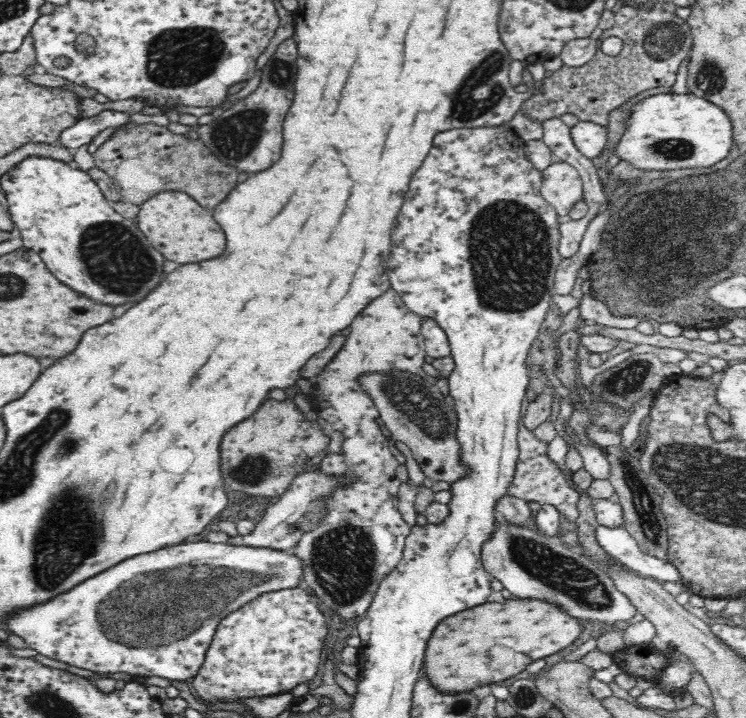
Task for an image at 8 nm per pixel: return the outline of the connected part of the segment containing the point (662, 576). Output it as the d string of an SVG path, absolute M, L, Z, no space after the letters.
M599 525L595 535L598 545L611 557L627 566L630 571L633 570L659 582L680 582L678 569L668 560L642 552L637 540L626 531L625 527L612 529Z

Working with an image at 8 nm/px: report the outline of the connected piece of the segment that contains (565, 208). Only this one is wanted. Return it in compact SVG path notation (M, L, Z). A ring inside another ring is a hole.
M556 161L542 171L541 193L554 210L564 216L583 199L582 180L570 164Z

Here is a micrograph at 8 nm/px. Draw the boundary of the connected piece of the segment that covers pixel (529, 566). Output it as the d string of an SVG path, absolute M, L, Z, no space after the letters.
M497 516L496 528L482 543L481 559L490 576L502 582L511 596L538 599L560 605L568 615L593 620L597 627L609 629L612 625L627 625L637 608L622 594L613 580L594 561L568 549L560 537L546 537Z

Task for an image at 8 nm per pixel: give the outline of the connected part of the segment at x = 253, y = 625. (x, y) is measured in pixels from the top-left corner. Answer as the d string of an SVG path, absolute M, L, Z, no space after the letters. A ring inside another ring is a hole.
M288 588L264 592L252 602L244 604L236 612L224 616L210 648L206 650L205 664L200 667L198 674L192 678L192 684L203 702L234 702L246 698L272 697L292 690L302 682L310 682L318 678L325 654L322 650L324 642L330 636L328 616L320 611L320 601L314 593L302 588Z

